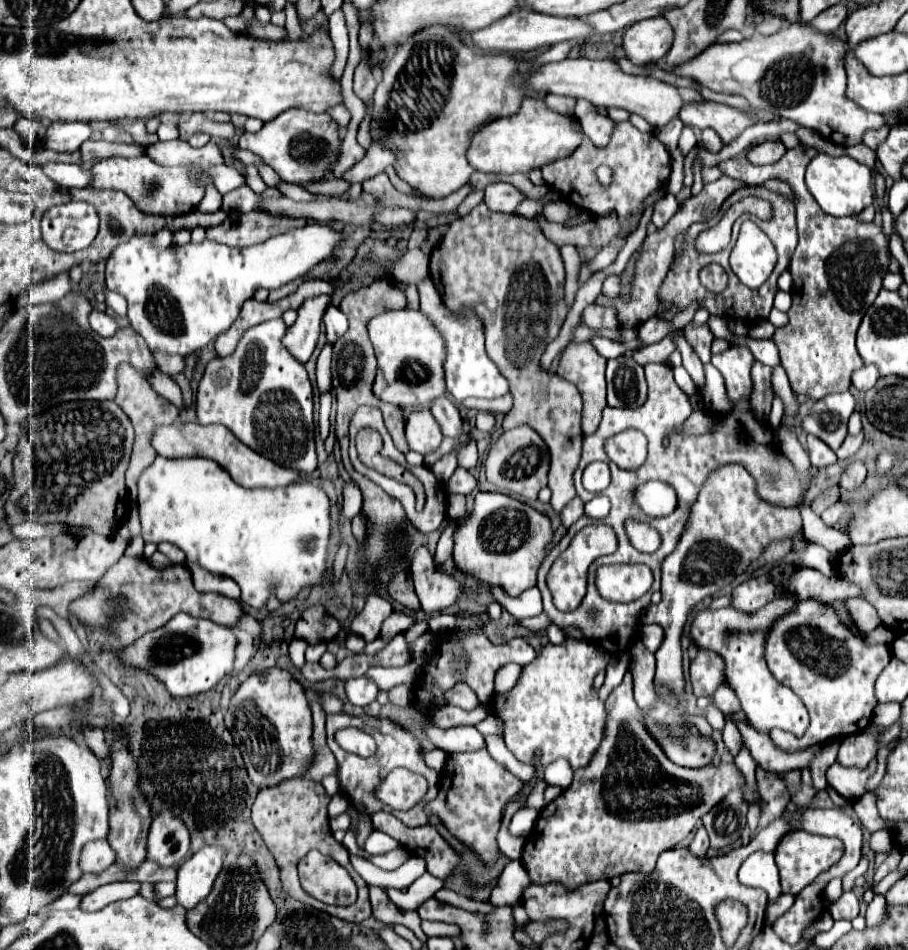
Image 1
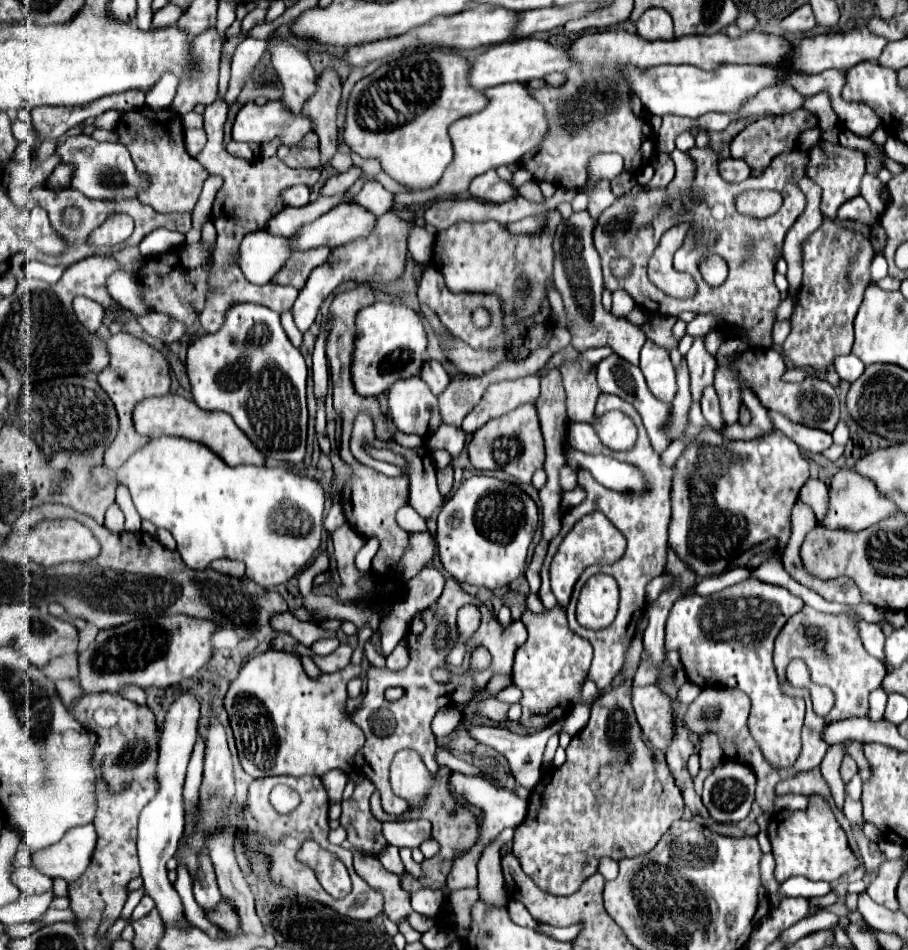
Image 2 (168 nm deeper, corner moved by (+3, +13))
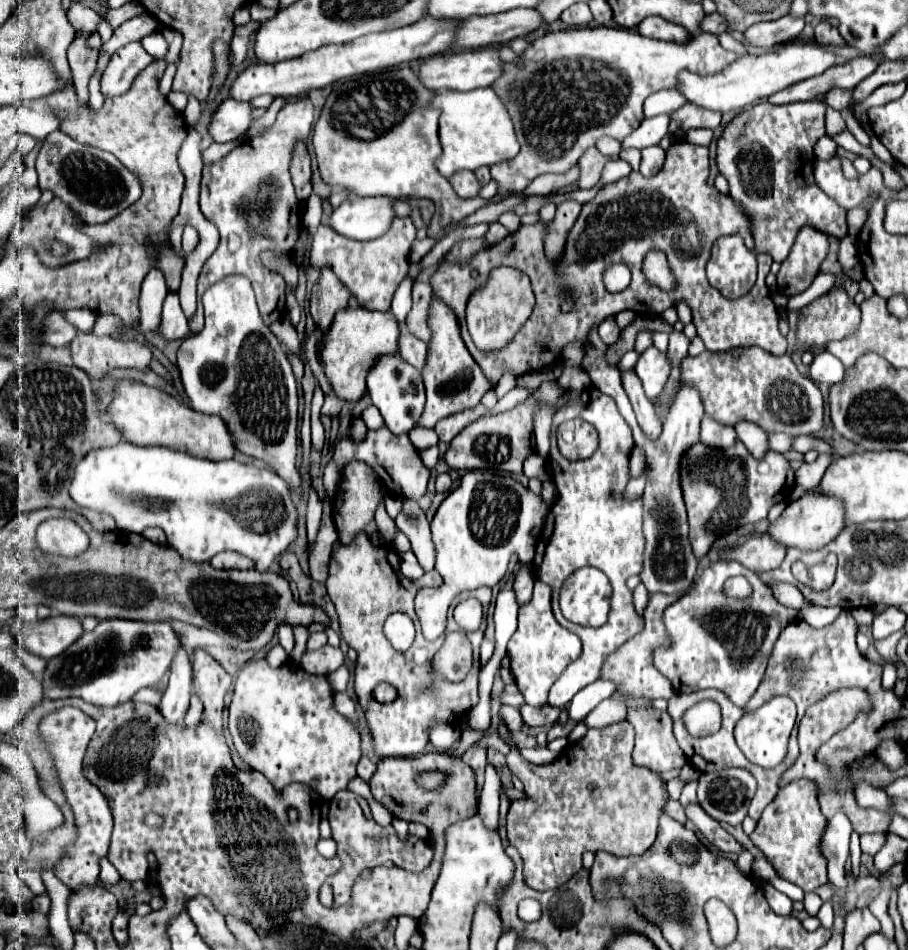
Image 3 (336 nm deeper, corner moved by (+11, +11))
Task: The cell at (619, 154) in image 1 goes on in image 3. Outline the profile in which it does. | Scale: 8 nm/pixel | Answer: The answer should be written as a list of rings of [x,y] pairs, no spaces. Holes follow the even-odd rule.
[[[584,26],[584,28],[548,32],[536,38],[520,54],[520,60],[522,60],[520,66],[506,62],[500,78],[496,78],[496,82],[490,84],[490,88],[504,102],[520,142],[520,152],[516,158],[490,166],[492,180],[498,184],[496,196],[522,192],[540,174],[566,172],[602,136],[624,140],[644,120],[642,104],[650,94],[676,86],[678,74],[682,70],[690,70],[700,76],[718,74],[736,60],[736,54],[730,50],[724,50],[716,34],[706,34],[706,32],[694,36],[686,44],[672,44],[672,42],[646,38],[634,30],[608,28],[608,26],[594,26],[594,28]]]

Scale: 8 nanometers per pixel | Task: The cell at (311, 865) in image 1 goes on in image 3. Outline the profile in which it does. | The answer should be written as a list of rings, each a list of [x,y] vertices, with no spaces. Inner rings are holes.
[[[342,790],[330,800],[330,812],[328,812],[332,838],[336,842],[336,858],[342,862],[342,870],[326,880],[326,884],[320,890],[320,902],[324,906],[339,907],[347,904],[351,899],[352,887],[356,876],[366,866],[380,866],[384,862],[394,862],[396,866],[402,866],[410,872],[422,872],[432,862],[432,846],[428,840],[418,836],[408,836],[408,842],[400,842],[396,836],[394,826],[380,826],[374,822],[368,802],[350,792]]]

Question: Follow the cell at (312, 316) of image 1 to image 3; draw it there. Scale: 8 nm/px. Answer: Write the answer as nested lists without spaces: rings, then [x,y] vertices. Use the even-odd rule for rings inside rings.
[[[396,218],[388,234],[368,242],[342,238],[342,234],[332,230],[328,224],[320,224],[316,234],[312,236],[310,266],[314,268],[334,266],[336,276],[346,284],[346,288],[362,308],[386,312],[390,310],[390,300],[398,284],[408,274],[408,252],[414,238],[416,238],[416,228],[410,218]]]

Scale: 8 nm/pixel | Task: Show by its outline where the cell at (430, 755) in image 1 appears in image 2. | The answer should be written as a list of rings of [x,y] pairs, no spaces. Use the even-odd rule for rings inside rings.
[[[436,748],[436,752],[434,752],[434,756],[436,756],[436,762],[438,762],[438,766],[446,766],[448,770],[452,768],[452,772],[456,770],[456,756],[448,750],[448,748]]]

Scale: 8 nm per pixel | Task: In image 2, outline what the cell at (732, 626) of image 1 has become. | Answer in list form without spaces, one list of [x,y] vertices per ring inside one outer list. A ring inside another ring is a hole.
[[[744,580],[710,596],[690,592],[678,598],[666,620],[666,650],[680,652],[686,674],[694,684],[702,688],[738,688],[748,694],[752,700],[750,733],[766,760],[776,766],[792,764],[801,751],[804,700],[780,690],[772,664],[774,638],[800,608],[804,608],[802,598],[790,590],[758,580]]]

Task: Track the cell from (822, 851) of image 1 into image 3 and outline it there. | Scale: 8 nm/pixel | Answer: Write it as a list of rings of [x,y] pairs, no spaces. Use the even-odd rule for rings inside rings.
[[[794,780],[778,790],[776,798],[764,810],[750,838],[772,860],[772,866],[784,880],[808,892],[816,890],[828,880],[826,858],[820,854],[820,834],[824,832],[824,826],[826,818],[820,812],[814,782]]]

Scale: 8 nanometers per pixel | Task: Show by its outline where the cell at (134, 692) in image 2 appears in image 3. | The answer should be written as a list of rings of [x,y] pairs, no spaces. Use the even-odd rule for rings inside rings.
[[[144,688],[144,690],[140,690],[140,692],[136,694],[134,700],[138,700],[138,702],[148,702],[148,704],[158,706],[160,700],[162,700],[162,696],[164,696],[162,690],[156,690],[156,688]]]

